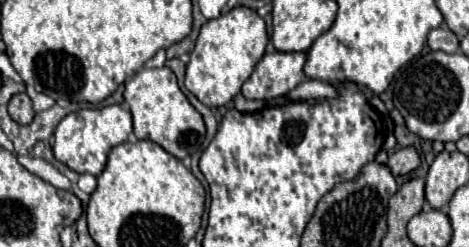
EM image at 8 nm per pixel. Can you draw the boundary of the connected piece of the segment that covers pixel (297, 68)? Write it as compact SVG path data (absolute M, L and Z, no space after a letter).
M266 53L242 87L246 99L270 101L290 93L302 79L306 53Z

